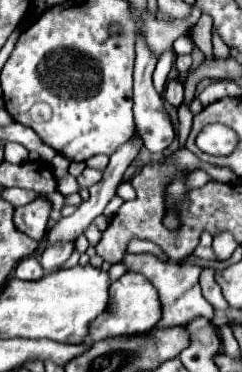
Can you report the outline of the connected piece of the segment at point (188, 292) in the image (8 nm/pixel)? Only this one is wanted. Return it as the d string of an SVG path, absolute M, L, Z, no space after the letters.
M126 253L122 263L128 267L128 271L132 273L142 273L158 291L158 299L162 305L162 317L156 323L154 329L166 329L166 327L184 327L188 323L192 323L198 317L204 319L212 319L214 317L214 307L204 299L202 291L200 291L200 271L202 267L190 265L190 263L170 263L170 261L162 261L160 257L152 255L152 253Z

